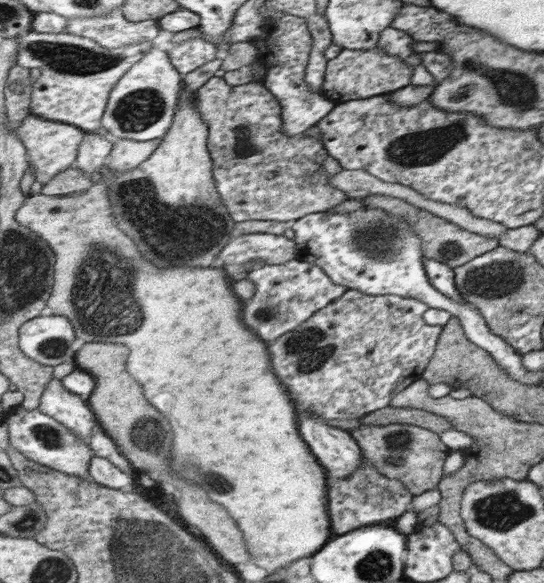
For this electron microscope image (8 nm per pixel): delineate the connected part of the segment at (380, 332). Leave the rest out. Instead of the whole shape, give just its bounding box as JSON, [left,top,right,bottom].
[269,289,441,421]

